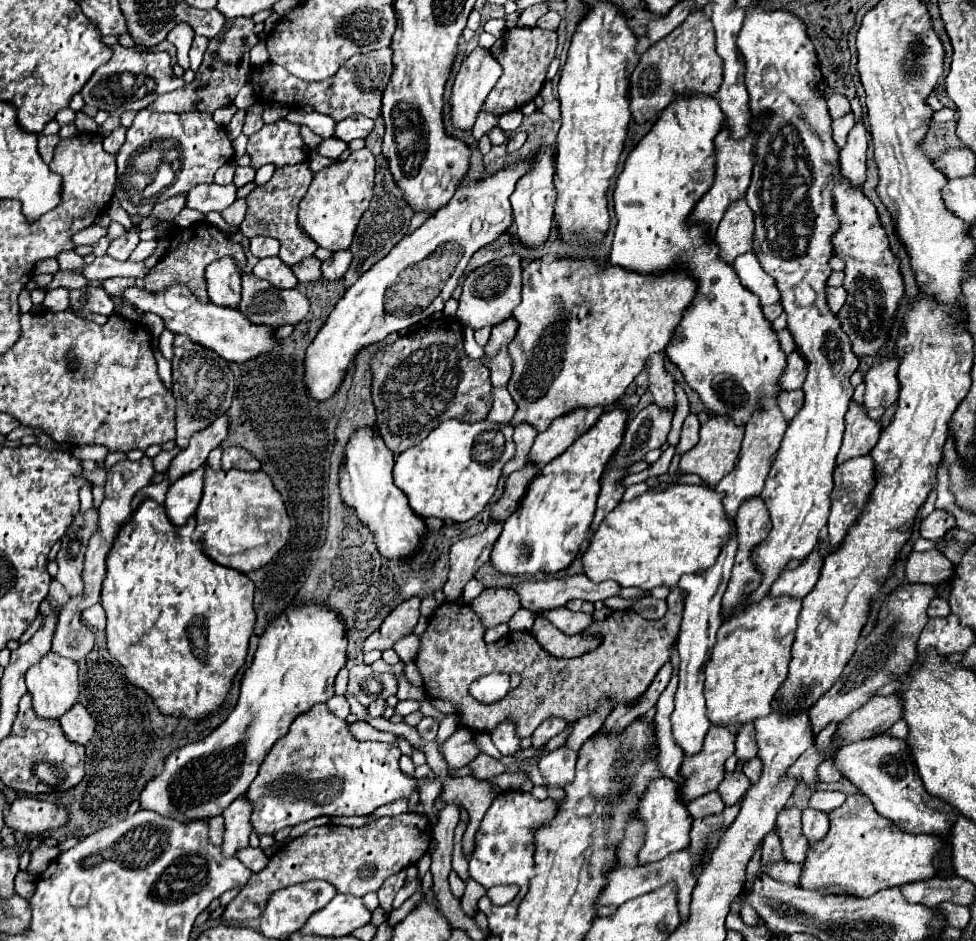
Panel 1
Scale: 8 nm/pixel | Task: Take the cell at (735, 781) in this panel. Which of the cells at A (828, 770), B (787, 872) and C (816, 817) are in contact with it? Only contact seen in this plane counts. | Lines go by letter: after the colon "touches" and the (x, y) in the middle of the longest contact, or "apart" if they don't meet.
A: apart
B: apart
C: apart

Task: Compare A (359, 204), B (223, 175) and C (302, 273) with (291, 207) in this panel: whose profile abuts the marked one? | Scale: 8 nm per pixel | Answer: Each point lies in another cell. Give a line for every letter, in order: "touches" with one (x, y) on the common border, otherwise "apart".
A: touches (297, 215)
B: apart
C: touches (302, 260)

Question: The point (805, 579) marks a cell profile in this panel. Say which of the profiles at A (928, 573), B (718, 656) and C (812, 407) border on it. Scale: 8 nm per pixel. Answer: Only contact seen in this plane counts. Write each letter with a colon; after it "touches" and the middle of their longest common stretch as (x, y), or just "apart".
A: apart
B: touches (785, 594)
C: touches (775, 580)

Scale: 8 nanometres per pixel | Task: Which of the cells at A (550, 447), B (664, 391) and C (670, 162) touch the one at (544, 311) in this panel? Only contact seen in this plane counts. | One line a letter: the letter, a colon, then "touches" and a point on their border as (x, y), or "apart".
A: touches (568, 414)
B: touches (650, 356)
C: touches (660, 274)

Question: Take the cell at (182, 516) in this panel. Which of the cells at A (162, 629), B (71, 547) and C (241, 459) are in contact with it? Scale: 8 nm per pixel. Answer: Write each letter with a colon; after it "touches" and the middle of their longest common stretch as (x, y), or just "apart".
A: touches (172, 521)
B: apart
C: apart

